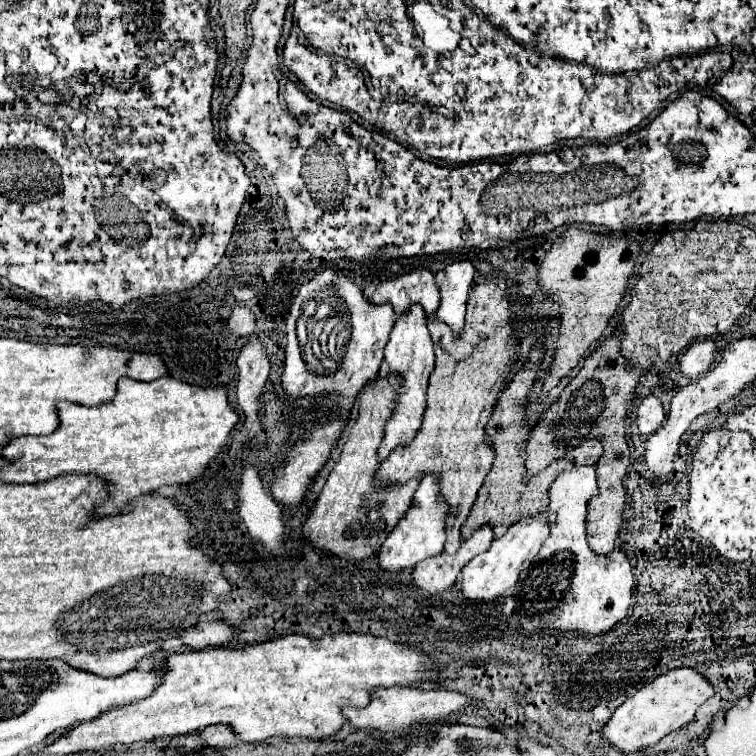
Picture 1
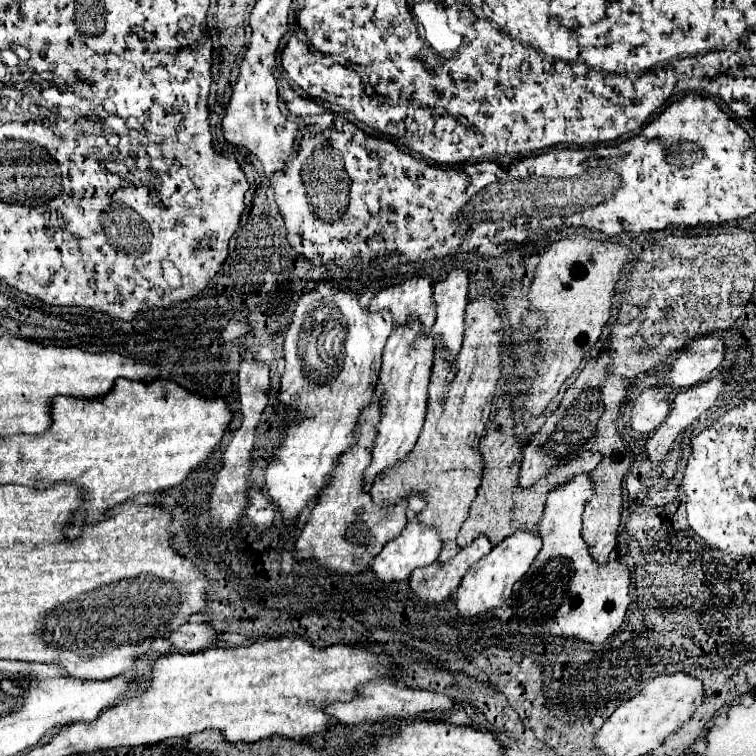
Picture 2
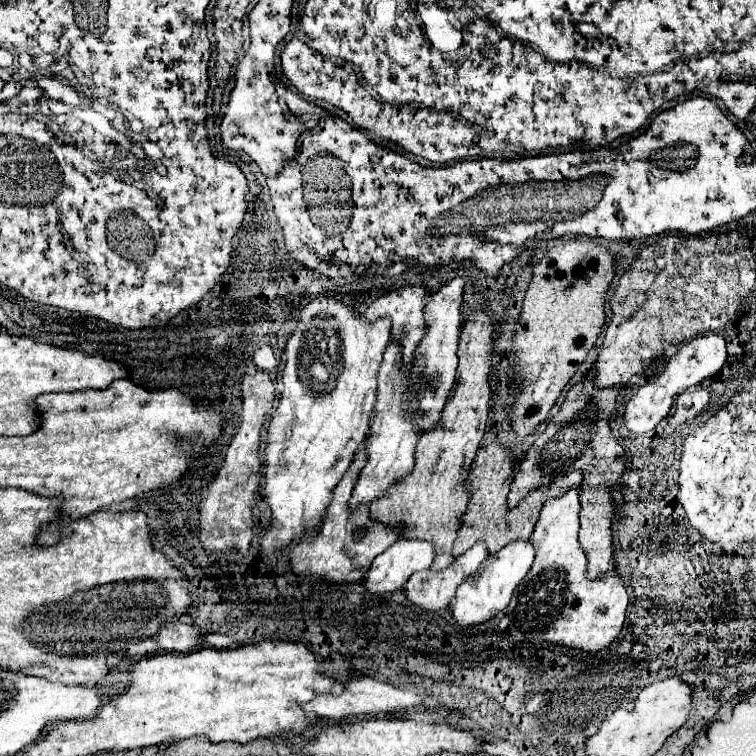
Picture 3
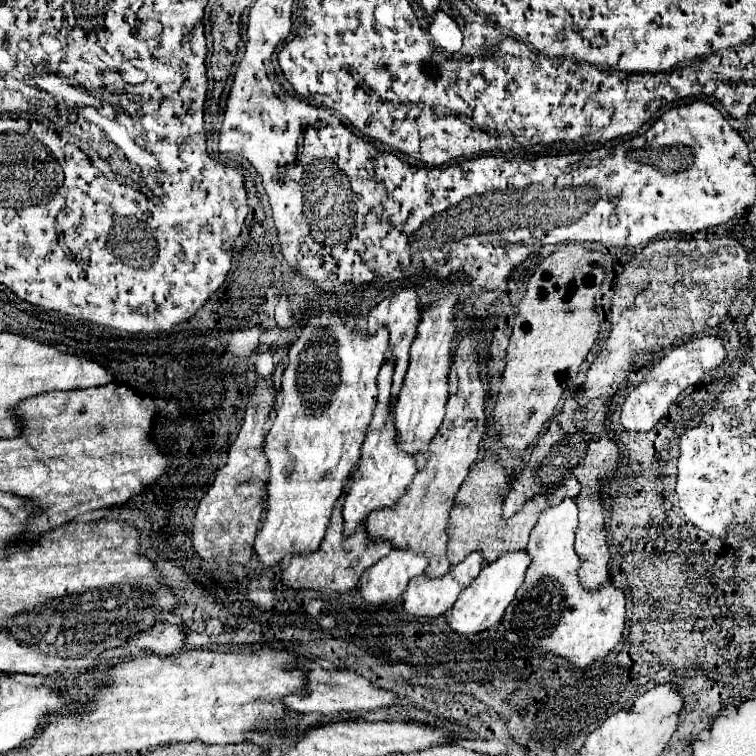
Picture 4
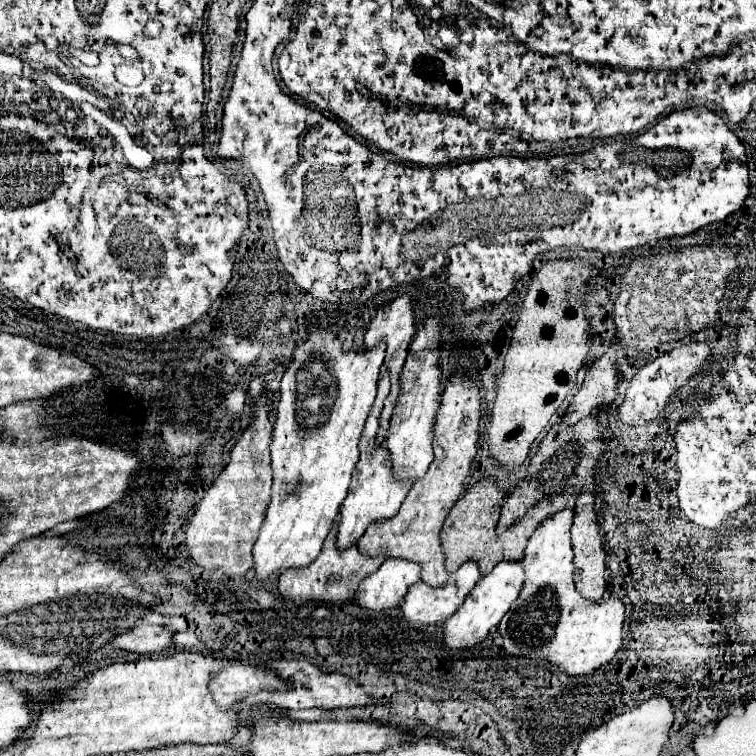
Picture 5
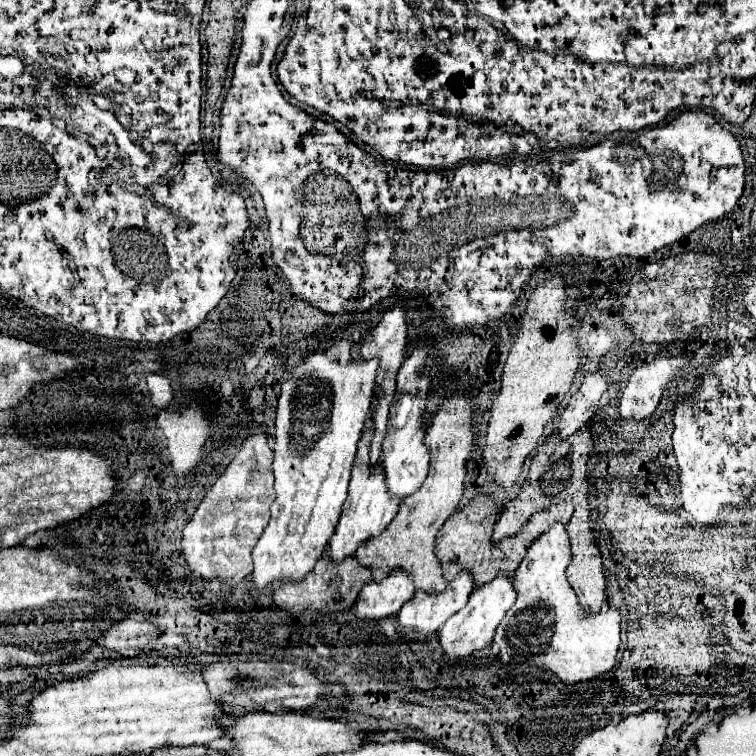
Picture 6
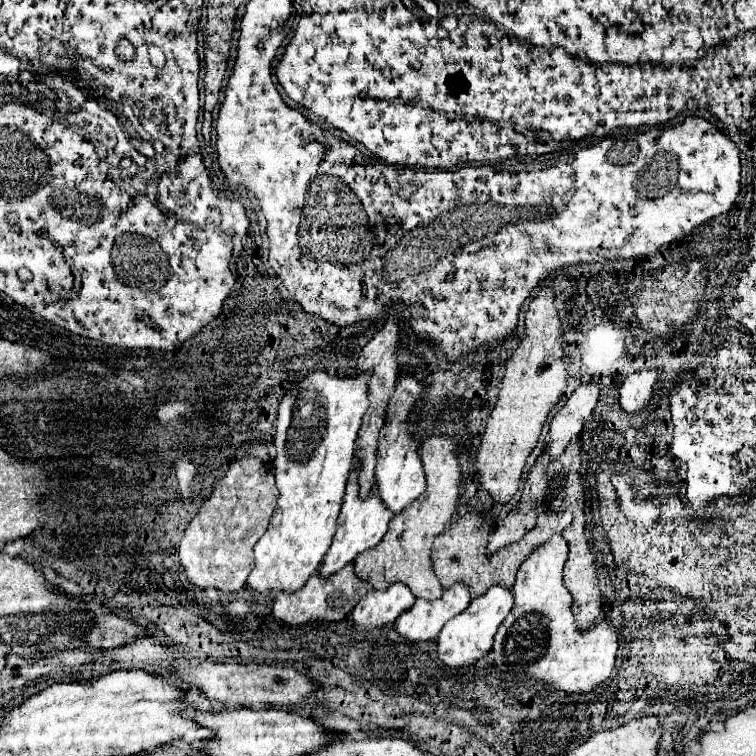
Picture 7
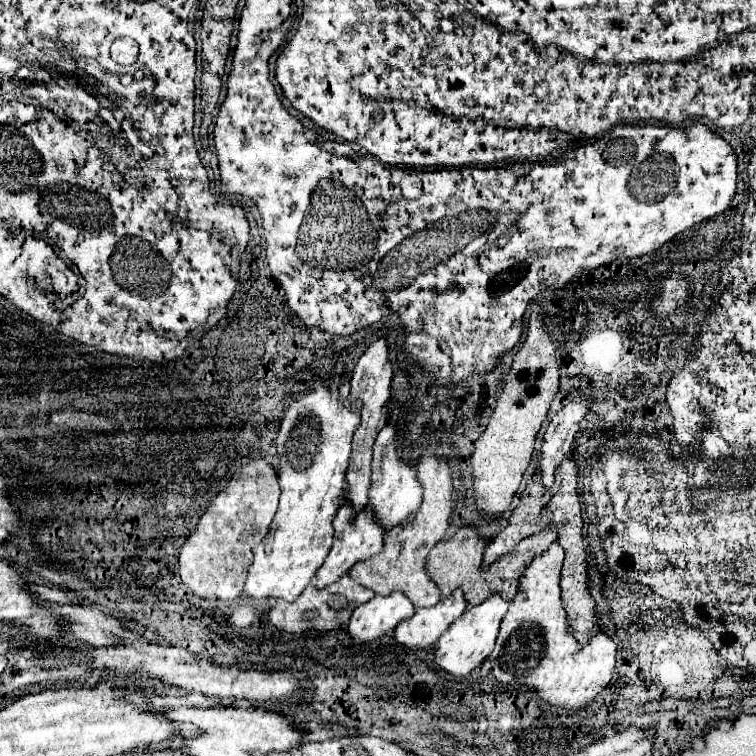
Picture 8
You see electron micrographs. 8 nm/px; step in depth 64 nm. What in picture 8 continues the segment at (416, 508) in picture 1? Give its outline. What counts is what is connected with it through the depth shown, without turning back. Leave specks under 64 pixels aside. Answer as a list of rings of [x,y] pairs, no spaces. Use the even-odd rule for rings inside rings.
[[[392,592],[390,596],[374,596],[372,600],[360,604],[348,622],[348,632],[354,638],[354,644],[372,642],[384,636],[388,630],[394,630],[396,624],[414,614],[404,592]]]

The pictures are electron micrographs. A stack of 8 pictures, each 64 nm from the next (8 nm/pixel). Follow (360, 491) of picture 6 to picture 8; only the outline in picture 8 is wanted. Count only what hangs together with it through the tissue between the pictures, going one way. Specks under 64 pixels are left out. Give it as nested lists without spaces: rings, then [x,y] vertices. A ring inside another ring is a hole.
[[[342,504],[336,518],[334,518],[334,544],[332,550],[328,552],[322,568],[318,570],[316,578],[312,580],[314,586],[324,588],[332,582],[336,582],[342,574],[350,572],[350,568],[358,562],[358,560],[366,560],[368,556],[380,552],[382,542],[384,542],[384,528],[380,528],[380,524],[376,524],[376,520],[372,520],[372,512],[368,510],[360,510],[360,512],[352,512],[352,504]]]

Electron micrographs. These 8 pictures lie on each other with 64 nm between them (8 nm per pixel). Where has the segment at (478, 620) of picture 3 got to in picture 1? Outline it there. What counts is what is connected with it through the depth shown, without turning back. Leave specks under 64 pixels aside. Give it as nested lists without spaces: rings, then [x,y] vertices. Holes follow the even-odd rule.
[[[538,512],[538,516],[526,516],[524,520],[518,520],[518,524],[512,524],[508,532],[500,538],[494,538],[488,552],[474,556],[468,566],[464,566],[462,572],[462,594],[464,598],[472,602],[490,602],[508,592],[510,586],[518,580],[518,574],[530,566],[534,556],[540,552],[544,540],[548,538],[548,514]]]

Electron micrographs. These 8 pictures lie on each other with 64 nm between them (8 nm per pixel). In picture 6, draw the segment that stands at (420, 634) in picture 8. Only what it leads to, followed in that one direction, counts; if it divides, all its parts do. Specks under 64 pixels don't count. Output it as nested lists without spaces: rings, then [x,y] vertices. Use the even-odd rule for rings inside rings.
[[[464,570],[448,582],[444,592],[428,594],[416,590],[412,600],[408,600],[408,604],[404,604],[404,608],[398,612],[398,620],[404,628],[416,628],[422,634],[436,632],[452,614],[466,606],[472,590],[472,574]]]

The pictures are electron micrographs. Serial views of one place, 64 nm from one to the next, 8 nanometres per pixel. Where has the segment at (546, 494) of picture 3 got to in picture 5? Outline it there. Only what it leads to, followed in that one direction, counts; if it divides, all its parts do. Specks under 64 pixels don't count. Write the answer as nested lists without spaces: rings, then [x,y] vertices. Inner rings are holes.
[[[490,476],[480,478],[452,506],[448,518],[446,518],[444,526],[442,526],[442,548],[444,548],[444,556],[446,556],[446,570],[448,572],[456,572],[462,562],[476,560],[478,566],[480,566],[480,572],[488,574],[502,560],[520,560],[524,556],[526,540],[536,530],[536,526],[546,516],[550,516],[552,512],[558,512],[562,508],[572,508],[576,504],[576,496],[578,496],[578,492],[572,490],[572,492],[566,492],[566,494],[558,494],[558,496],[550,496],[550,498],[538,500],[532,506],[532,510],[528,510],[512,528],[508,528],[502,534],[496,534],[496,524],[498,524],[498,516],[500,516],[504,494],[496,486],[494,478],[490,478]]]

